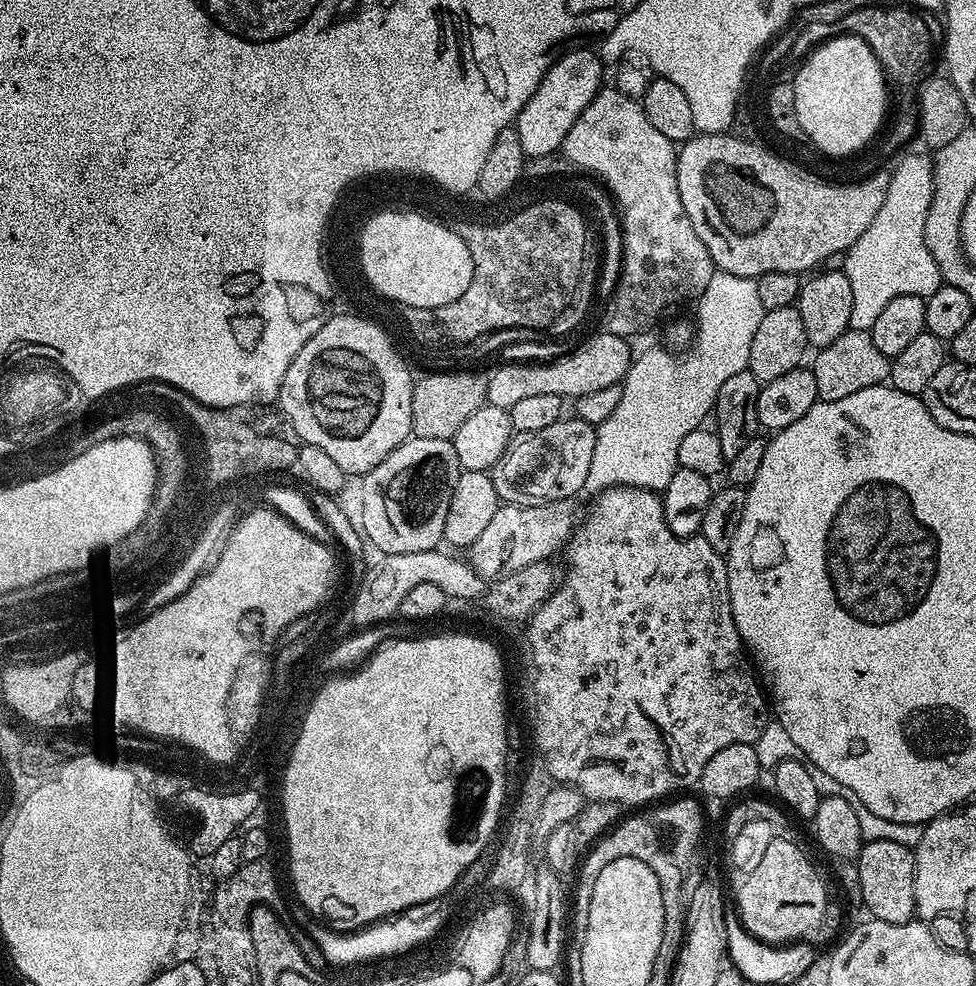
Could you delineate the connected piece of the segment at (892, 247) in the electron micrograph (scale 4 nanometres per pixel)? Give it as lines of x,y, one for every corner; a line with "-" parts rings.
904,156
891,169
890,186
886,186
886,199
882,202
878,214
866,226
862,238
849,246
844,258
842,271
850,278
850,290
854,290
854,310
850,310
849,329
853,332
866,332
872,329
878,314
886,307
890,298
899,296
922,296
927,298
941,286
940,265
934,262
930,250
926,250
924,231
926,214
932,201
932,160
924,156

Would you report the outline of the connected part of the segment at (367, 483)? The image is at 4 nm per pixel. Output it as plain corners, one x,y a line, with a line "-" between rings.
411,438
402,441
389,456
382,458
374,470
365,472
360,484
360,518
367,543
373,544
380,554
414,554
418,550
430,550
444,539
446,510
450,510
450,497
461,474
458,454
451,440
442,438

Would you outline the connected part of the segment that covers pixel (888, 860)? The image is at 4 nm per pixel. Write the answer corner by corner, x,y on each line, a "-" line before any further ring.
867,841
854,863
858,870
858,882
862,882
862,902
871,919
907,924
916,916
916,853
913,849
897,842

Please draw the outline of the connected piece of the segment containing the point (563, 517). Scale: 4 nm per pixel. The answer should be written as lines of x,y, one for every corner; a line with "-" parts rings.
575,499
555,500
549,504
535,504
534,506
518,506
517,504
501,503
499,510
490,518
486,530
482,530
479,538
466,550
466,559
475,572
485,582
495,582
501,576
509,576
512,572
522,570
522,566
530,566
539,560
548,560
559,553
567,545
568,539
578,527

